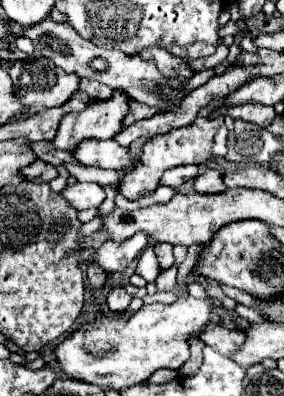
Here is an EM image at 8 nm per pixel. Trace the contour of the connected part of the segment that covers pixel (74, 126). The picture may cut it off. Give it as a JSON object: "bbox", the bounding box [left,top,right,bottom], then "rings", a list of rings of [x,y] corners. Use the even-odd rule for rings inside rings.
{"bbox":[53,89,127,153],"rings":[[[115,89],[109,101],[97,101],[81,113],[69,113],[63,117],[59,131],[53,139],[57,149],[73,153],[85,139],[111,139],[123,127],[121,121],[127,115],[127,95]]]}

